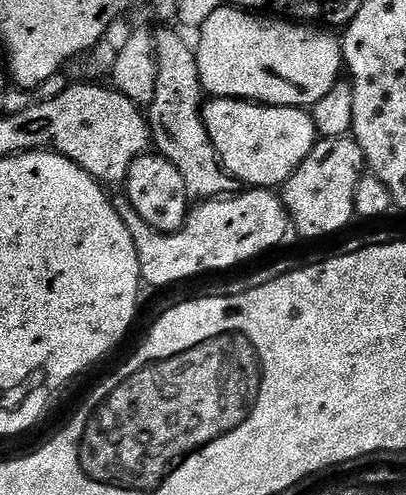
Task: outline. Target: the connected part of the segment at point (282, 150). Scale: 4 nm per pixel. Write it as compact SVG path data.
M208 99L203 105L203 121L206 122L209 136L219 155L219 161L223 163L223 169L229 173L232 180L248 189L275 190L286 184L287 179L297 170L297 166L301 166L301 162L309 158L309 154L320 139L310 111L302 108L286 108L276 104L260 104L253 100Z

